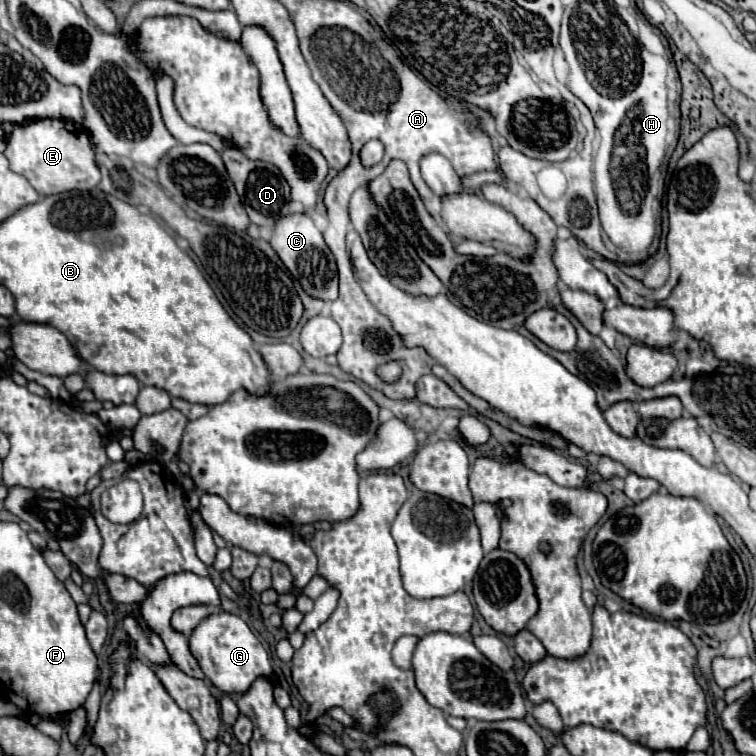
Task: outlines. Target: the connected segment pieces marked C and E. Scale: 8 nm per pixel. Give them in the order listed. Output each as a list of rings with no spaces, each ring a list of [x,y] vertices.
[[[294,213],[282,217],[270,239],[272,249],[278,253],[292,277],[302,285],[302,289],[316,299],[334,301],[338,299],[338,269],[332,251],[326,247],[322,233],[316,229],[314,221],[306,213]]]
[[[38,119],[14,127],[6,139],[4,155],[10,161],[10,169],[26,177],[42,197],[72,189],[88,191],[94,189],[102,179],[100,169],[94,161],[90,135],[74,123],[60,119]]]

